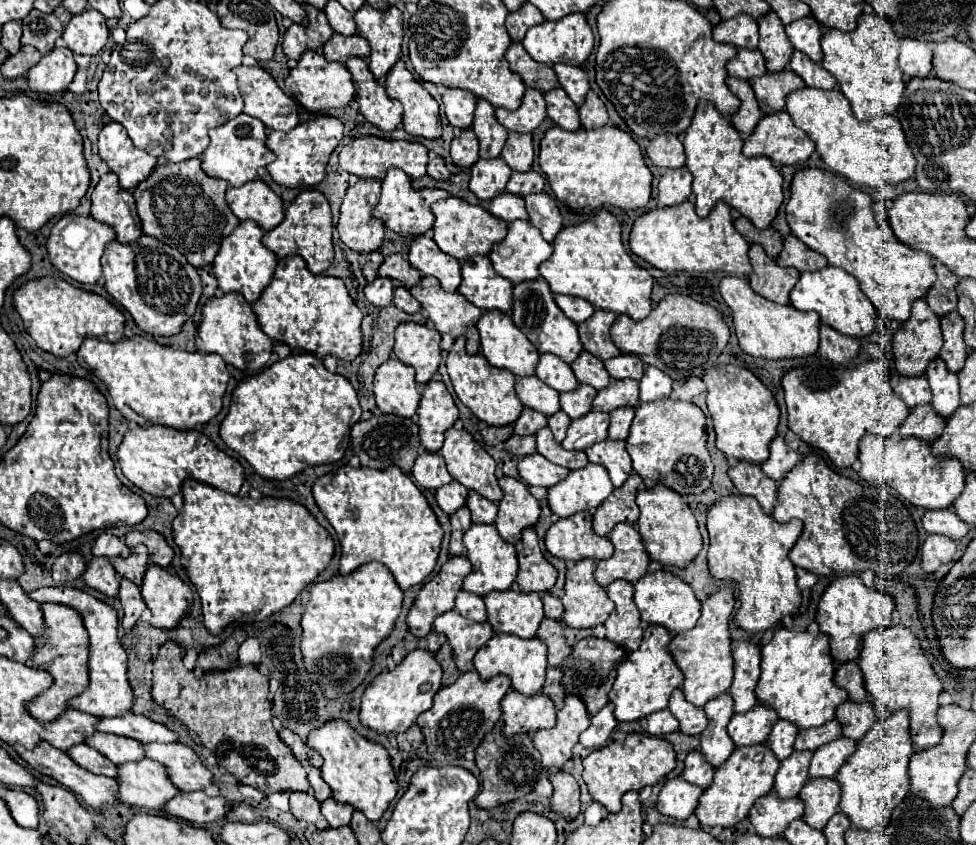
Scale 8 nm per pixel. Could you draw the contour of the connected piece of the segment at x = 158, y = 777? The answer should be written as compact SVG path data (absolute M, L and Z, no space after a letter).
M152 760L118 766L118 782L118 798L144 810L164 810L170 798L180 794L180 788L168 778L166 768Z

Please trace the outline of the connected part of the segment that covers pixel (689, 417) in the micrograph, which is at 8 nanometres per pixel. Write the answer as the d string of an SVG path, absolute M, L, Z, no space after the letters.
M664 398L660 402L640 404L630 426L630 436L626 438L626 450L632 458L632 468L642 476L646 488L652 488L656 482L664 482L678 494L698 494L710 486L714 466L706 450L706 416L694 402Z

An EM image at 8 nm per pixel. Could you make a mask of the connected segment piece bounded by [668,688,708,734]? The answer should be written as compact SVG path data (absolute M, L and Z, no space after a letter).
M676 688L672 692L672 698L670 698L668 708L676 716L676 720L680 722L680 728L678 730L684 732L684 734L700 734L704 730L704 726L708 726L708 718L704 714L704 710L698 708L698 706L692 706L684 698L682 688Z

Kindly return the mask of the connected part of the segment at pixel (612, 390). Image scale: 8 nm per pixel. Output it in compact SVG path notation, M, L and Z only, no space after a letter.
M612 380L604 390L598 390L594 398L594 410L612 412L620 406L636 406L638 404L638 382L636 380Z

